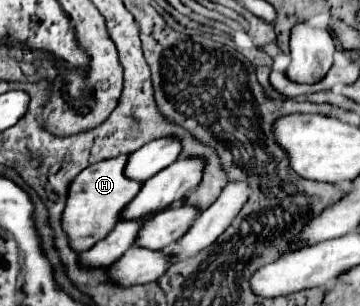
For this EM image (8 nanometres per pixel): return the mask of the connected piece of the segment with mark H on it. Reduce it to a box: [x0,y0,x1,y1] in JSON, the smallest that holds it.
[61,156,141,252]

